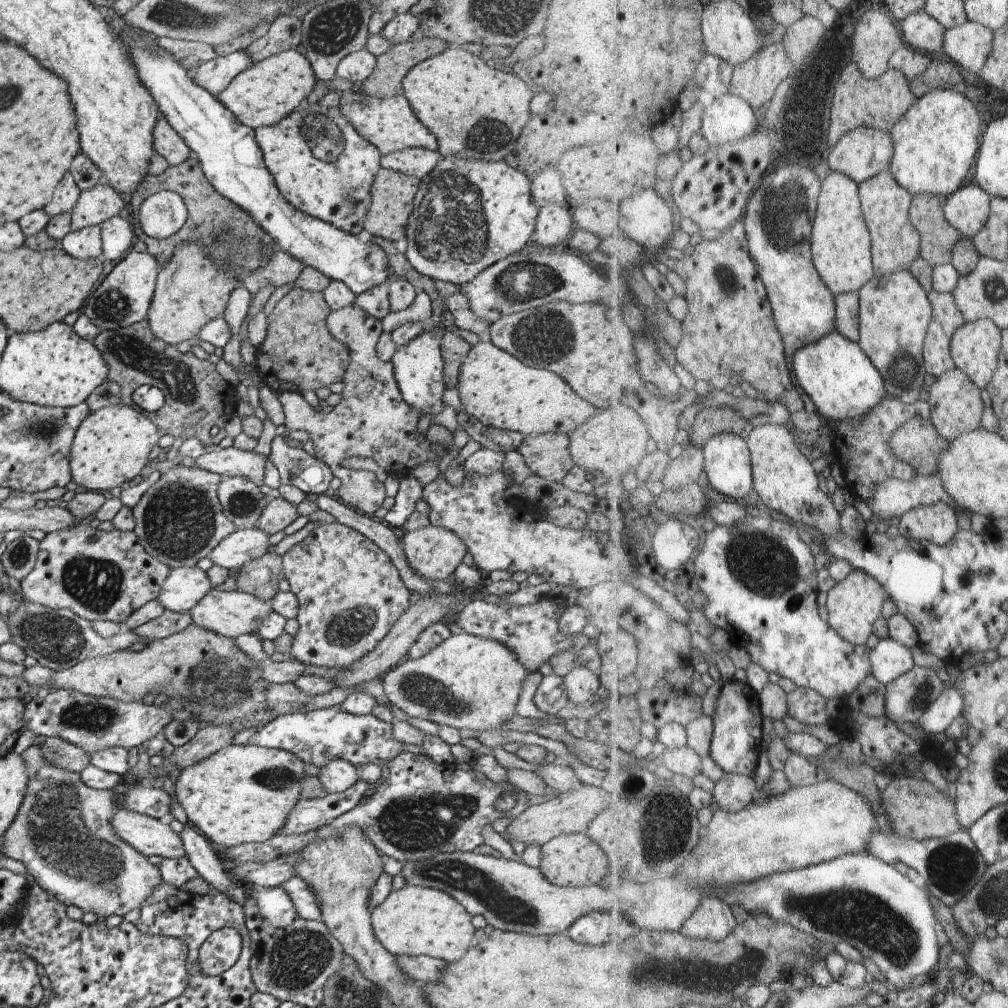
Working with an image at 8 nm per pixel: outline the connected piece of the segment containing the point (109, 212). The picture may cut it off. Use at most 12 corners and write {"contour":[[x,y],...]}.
{"contour":[[105,181],[80,193],[72,231],[102,224],[127,197]]}

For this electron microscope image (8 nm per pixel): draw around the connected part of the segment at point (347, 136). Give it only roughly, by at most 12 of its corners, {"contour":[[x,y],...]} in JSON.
{"contour":[[303,100],[255,133],[294,208],[362,230],[381,154]]}

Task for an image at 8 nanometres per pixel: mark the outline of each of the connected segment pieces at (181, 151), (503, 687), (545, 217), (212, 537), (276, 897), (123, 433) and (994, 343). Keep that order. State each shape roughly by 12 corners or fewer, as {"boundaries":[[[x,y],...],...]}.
{"boundaries":[[[161,115],[152,130],[154,153],[170,167],[191,158],[191,148]],[[467,632],[382,676],[401,717],[504,730],[530,674]],[[564,204],[540,208],[532,240],[556,246],[573,232]],[[178,464],[133,508],[168,568],[197,566],[237,528],[220,475]],[[281,886],[249,890],[260,916],[286,928],[298,917]],[[122,402],[91,412],[71,444],[72,480],[131,483],[162,433]],[[995,320],[955,334],[958,367],[988,389],[999,371],[1003,331]]]}

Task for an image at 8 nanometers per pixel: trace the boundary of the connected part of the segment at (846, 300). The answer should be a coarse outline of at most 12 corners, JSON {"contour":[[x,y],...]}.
{"contour":[[861,291],[837,295],[838,331],[862,338]]}

